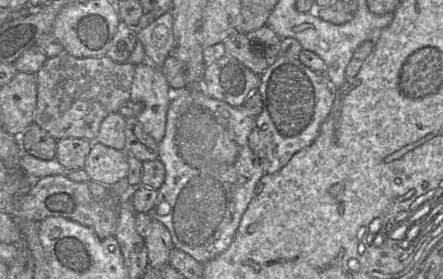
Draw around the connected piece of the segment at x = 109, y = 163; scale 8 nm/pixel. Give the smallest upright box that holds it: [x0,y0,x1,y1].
[83,142,128,187]

